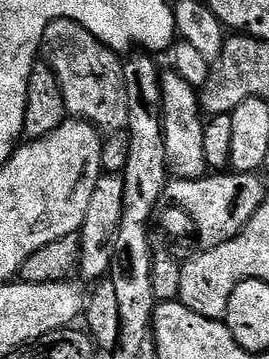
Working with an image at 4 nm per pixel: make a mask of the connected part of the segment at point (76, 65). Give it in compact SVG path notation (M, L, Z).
M55 20L46 26L44 42L42 45L46 63L53 74L58 78L64 105L68 116L84 120L87 124L99 128L101 133L109 134L127 129L128 127L128 103L126 102L126 78L124 77L124 65L121 57L110 51L90 30L84 28L78 20Z

